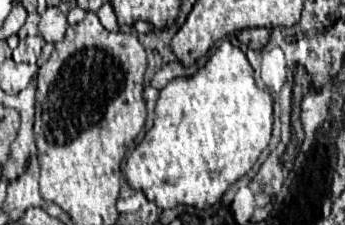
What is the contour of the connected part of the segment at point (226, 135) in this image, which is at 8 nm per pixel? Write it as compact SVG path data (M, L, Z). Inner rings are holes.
M223 40L215 54L191 78L175 78L161 92L155 106L155 124L145 134L143 142L131 152L125 166L127 182L133 190L147 196L159 208L175 208L179 204L193 208L209 208L221 200L231 184L245 176L267 148L273 126L273 98L257 88L253 68L241 48Z

